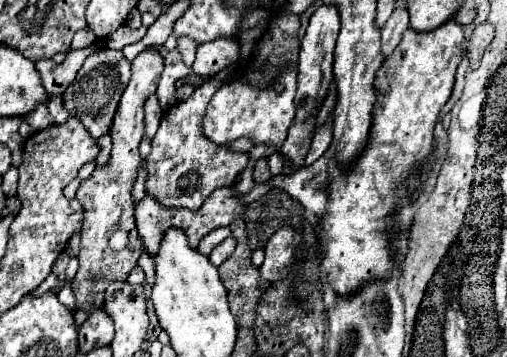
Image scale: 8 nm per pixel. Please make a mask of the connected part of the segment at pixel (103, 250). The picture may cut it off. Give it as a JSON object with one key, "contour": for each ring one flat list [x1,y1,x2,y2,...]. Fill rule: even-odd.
{"contour":[[149,46,137,58,131,62,131,82,127,84,113,126,111,126,111,138,113,138,113,152,109,162,103,168,97,168,87,180,81,182,75,198,83,204,85,220,83,220,83,232,81,232,81,250,79,250,79,270,73,278,73,292,77,300,77,308,91,312,103,306,105,290,113,280,127,280,131,268,137,264,137,258,141,254,141,238,135,228,133,218,133,196,131,188,137,178,137,170,141,166,139,158,139,142,143,138,143,104,145,100,157,90,157,82,163,70,163,54,159,46],[115,230,125,230,129,234,129,242,125,250,111,250,107,246,109,236]]}

